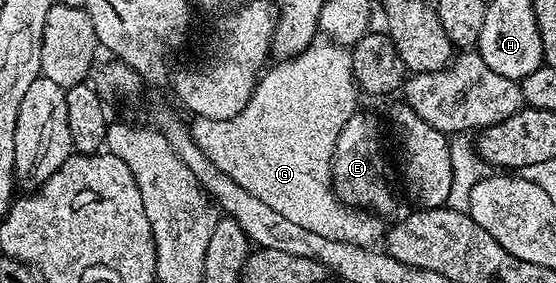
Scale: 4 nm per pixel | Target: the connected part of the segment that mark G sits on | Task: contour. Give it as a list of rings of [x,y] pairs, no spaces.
[[[317,38],[292,60],[272,63],[260,75],[259,83],[255,85],[241,114],[228,120],[201,116],[192,119],[189,127],[193,142],[204,151],[214,166],[233,178],[249,194],[256,195],[270,209],[289,218],[294,225],[313,230],[314,233],[334,241],[374,249],[385,236],[385,224],[379,221],[382,219],[366,210],[352,210],[335,197],[335,189],[331,187],[331,159],[335,153],[337,138],[341,130],[345,130],[345,122],[349,122],[349,118],[357,110],[355,96],[357,97],[357,85],[350,51],[332,40]]]

